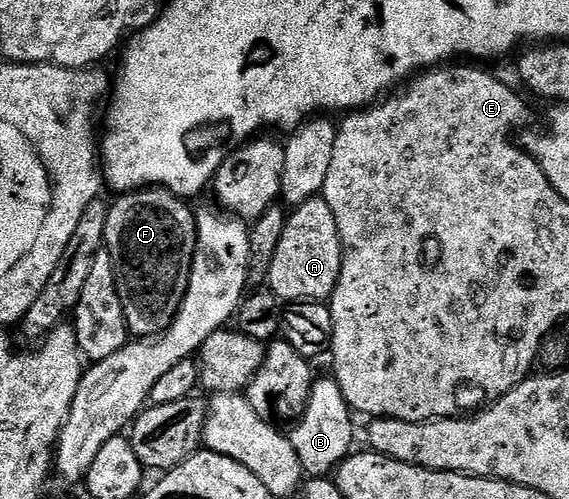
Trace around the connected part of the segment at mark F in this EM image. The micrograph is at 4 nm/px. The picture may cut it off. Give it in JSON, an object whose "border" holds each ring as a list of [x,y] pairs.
{"border":[[[167,188],[137,190],[111,201],[106,218],[104,248],[114,262],[118,298],[122,298],[122,310],[133,337],[159,337],[172,325],[172,319],[178,314],[188,292],[192,259],[196,253],[196,212],[184,204],[187,203]]]}

